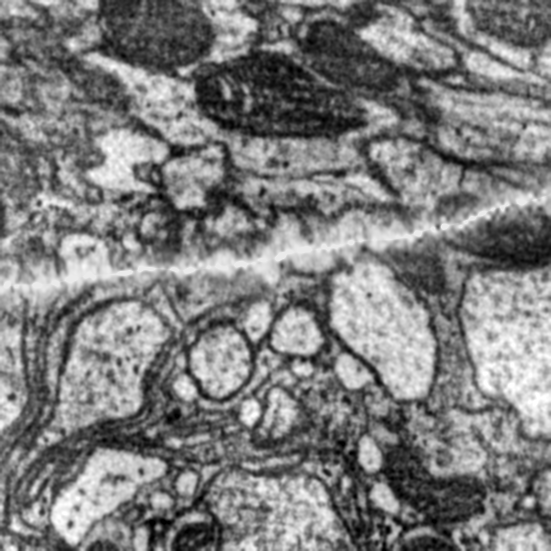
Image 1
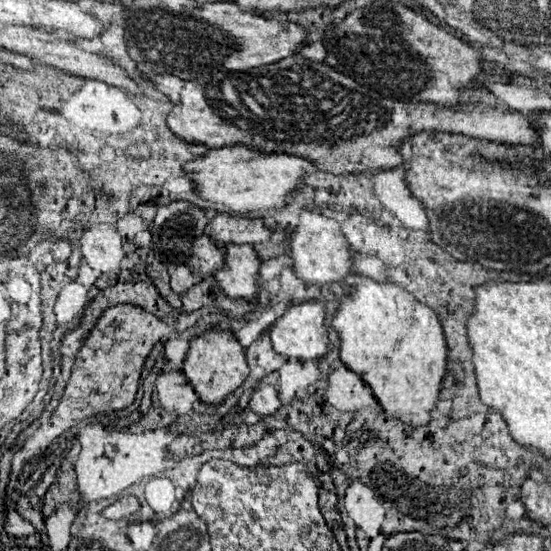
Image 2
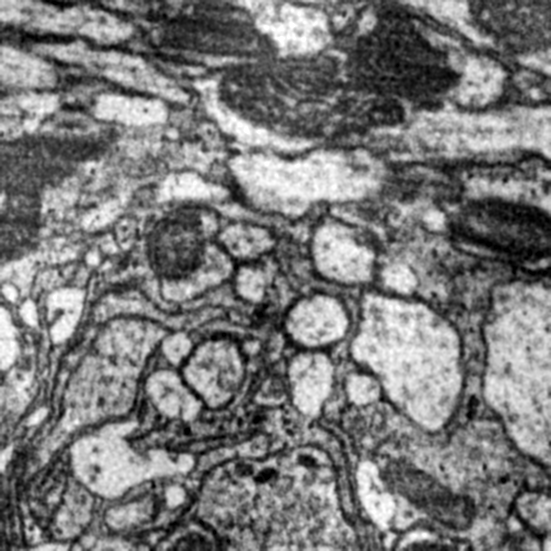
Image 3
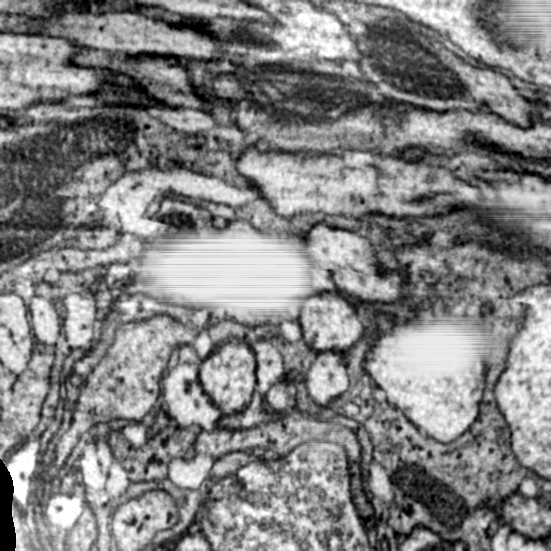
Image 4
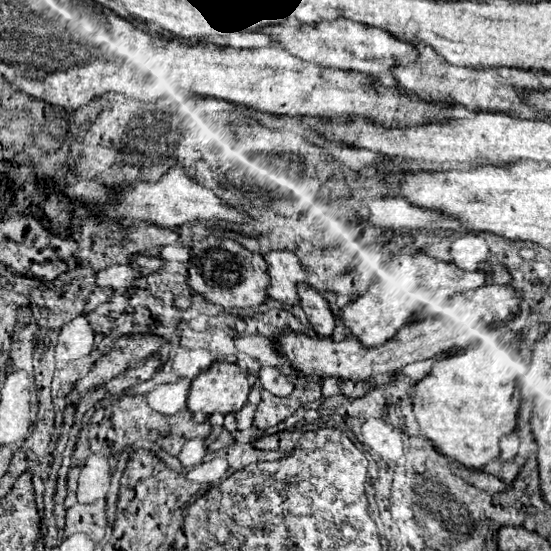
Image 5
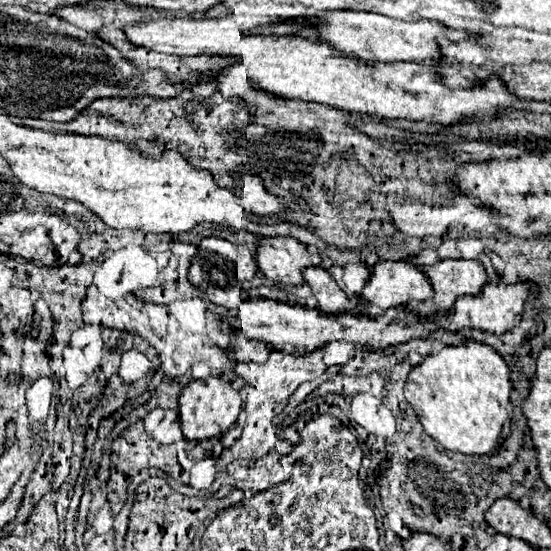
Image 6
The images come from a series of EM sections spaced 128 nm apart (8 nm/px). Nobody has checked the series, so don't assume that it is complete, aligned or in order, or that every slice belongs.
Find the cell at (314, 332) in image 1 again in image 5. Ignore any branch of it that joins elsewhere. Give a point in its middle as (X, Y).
(374, 318)

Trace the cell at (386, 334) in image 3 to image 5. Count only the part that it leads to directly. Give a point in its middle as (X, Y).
(469, 400)

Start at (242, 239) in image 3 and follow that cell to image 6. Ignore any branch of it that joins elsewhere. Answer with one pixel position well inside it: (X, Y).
(282, 258)

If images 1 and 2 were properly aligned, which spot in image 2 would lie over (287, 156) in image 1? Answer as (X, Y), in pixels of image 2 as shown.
(291, 155)

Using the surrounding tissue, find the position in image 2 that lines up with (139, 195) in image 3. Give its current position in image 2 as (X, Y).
(142, 194)

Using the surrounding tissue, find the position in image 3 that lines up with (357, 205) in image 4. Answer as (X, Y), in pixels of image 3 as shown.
(383, 209)

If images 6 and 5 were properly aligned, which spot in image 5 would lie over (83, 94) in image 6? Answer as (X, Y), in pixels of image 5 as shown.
(88, 66)

